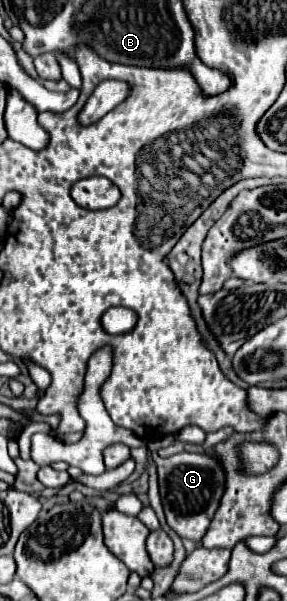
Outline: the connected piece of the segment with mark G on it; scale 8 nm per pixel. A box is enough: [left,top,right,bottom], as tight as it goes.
[154,452,224,542]

